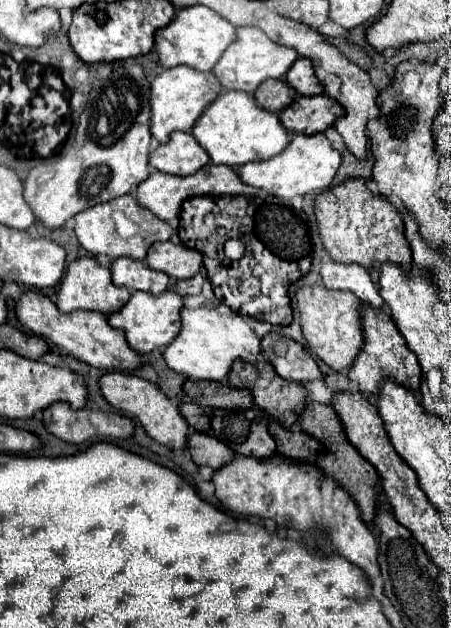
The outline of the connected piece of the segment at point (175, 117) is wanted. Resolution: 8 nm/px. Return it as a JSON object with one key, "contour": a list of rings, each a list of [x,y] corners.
{"contour":[[[172,67],[156,75],[150,87],[150,107],[152,107],[152,135],[158,143],[168,143],[172,131],[192,131],[196,119],[206,111],[206,107],[218,99],[222,85],[212,73],[202,73],[192,67]]]}

